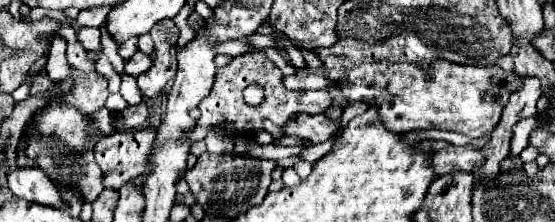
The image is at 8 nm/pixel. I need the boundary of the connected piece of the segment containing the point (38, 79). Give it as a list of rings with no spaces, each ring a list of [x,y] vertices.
[[[45,70],[33,78],[33,86],[31,86],[31,96],[37,96],[37,94],[43,94],[45,90],[51,90],[53,88],[53,82],[47,78]]]

